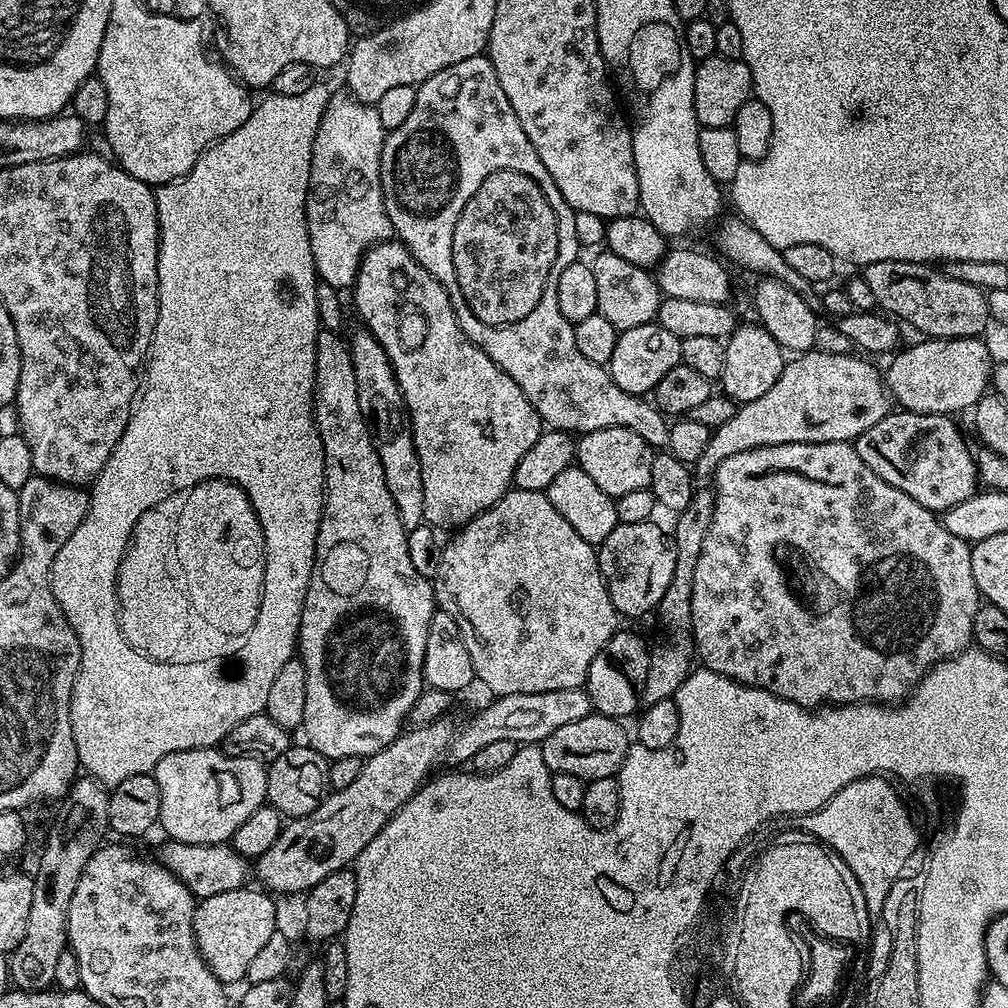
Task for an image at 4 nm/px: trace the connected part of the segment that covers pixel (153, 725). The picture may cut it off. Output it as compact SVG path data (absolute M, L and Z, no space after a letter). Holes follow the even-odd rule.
M318 82L318 83L316 83L316 84L315 84L315 85L314 85L314 86L310 86L310 90L306 90L306 91L305 91L305 92L304 92L304 93L303 93L303 94L268 94L268 97L266 97L266 98L265 98L265 100L264 100L264 101L262 101L262 102L261 102L261 104L260 104L260 101L259 101L259 103L257 103L257 104L256 104L256 105L255 105L255 107L253 107L253 109L252 109L252 113L251 113L251 114L250 114L250 118L246 118L246 122L245 122L245 123L244 123L244 124L243 124L243 125L242 125L242 126L238 126L238 130L234 130L234 131L233 131L233 132L231 132L231 134L230 134L230 135L229 135L229 136L224 136L224 137L223 137L223 138L222 138L222 139L221 139L221 140L217 140L217 141L216 141L216 143L214 143L214 144L211 144L211 146L210 146L210 147L209 147L209 148L208 148L208 149L207 149L207 150L206 150L206 151L204 151L204 152L203 152L203 153L202 153L202 154L201 154L201 155L200 155L200 157L199 157L199 158L198 158L198 162L194 162L194 166L193 166L193 167L192 167L192 169L191 169L191 170L190 170L190 171L188 171L188 173L186 173L186 175L184 175L184 177L183 177L183 178L181 178L181 180L176 180L176 181L174 181L174 183L172 183L172 184L162 184L162 185L159 185L159 187L157 187L157 188L156 188L156 189L155 189L155 194L156 194L156 209L157 209L157 210L158 210L158 226L159 226L159 227L160 227L160 249L159 249L159 250L158 250L158 302L159 302L159 303L160 303L160 305L159 305L159 306L158 306L158 318L157 318L157 319L156 319L156 325L155 325L155 326L154 326L154 334L153 334L153 335L152 335L152 341L151 341L151 342L150 342L150 346L149 346L149 347L148 347L148 355L147 355L147 357L146 357L146 376L147 376L147 372L148 372L148 385L146 385L146 386L145 386L145 388L144 388L144 385L143 385L143 388L142 388L142 395L141 395L141 396L140 396L140 397L139 397L139 400L138 400L138 403L137 403L137 404L136 404L136 405L135 405L135 407L133 407L133 410L132 410L132 415L131 415L131 416L129 416L129 417L128 417L128 425L127 425L127 426L126 426L126 430L125 430L125 431L124 431L124 433L123 433L123 434L122 434L122 438L118 438L118 446L114 446L114 450L113 450L113 451L112 451L112 453L111 453L111 454L110 454L110 458L106 458L106 466L102 466L102 470L101 470L101 471L100 471L100 473L99 473L99 474L98 474L98 478L97 478L97 479L96 479L96 480L94 480L94 481L92 481L92 483L91 483L91 485L90 485L90 495L89 495L89 497L88 497L88 513L87 513L87 514L86 514L86 518L82 518L82 522L81 522L81 523L80 523L80 525L79 525L79 526L78 526L78 530L74 530L74 534L70 534L70 538L66 538L66 542L65 542L65 543L64 543L64 545L62 545L62 550L58 550L58 558L54 558L54 566L53 566L53 567L52 567L52 589L53 589L53 590L54 590L54 598L55 598L55 599L56 599L56 601L57 601L57 602L58 602L58 606L59 606L59 607L60 607L60 609L61 609L61 610L62 610L62 614L66 614L66 622L70 622L70 626L71 626L71 627L72 627L72 629L73 629L73 630L74 630L74 634L75 634L75 635L76 635L76 637L77 637L77 638L78 638L78 642L79 642L79 643L80 643L80 668L79 668L79 669L78 669L78 670L77 670L77 671L76 671L76 681L75 681L75 682L74 682L74 690L73 690L73 691L72 691L72 697L71 697L71 698L70 698L70 726L71 726L71 727L72 727L72 733L73 733L73 734L74 734L74 746L75 746L75 747L76 747L76 749L77 749L77 750L78 750L78 758L79 758L79 759L80 759L80 766L81 766L81 769L83 769L83 771L84 771L84 772L85 772L85 773L87 773L87 775L88 775L88 776L89 776L89 777L92 777L92 778L93 778L93 779L95 779L95 780L97 780L97 781L100 781L100 782L101 782L101 784L103 784L103 785L105 785L105 786L114 786L114 785L115 785L115 784L117 784L117 783L118 783L118 782L122 782L122 781L123 781L123 780L125 780L125 779L126 779L126 778L134 778L134 774L152 774L152 773L155 773L155 770L156 770L156 767L157 767L157 766L158 766L158 762L162 762L162 758L166 758L166 754L174 754L174 753L175 753L175 752L181 752L181 751L182 751L182 750L194 750L194 749L195 749L195 748L197 748L197 747L198 747L198 744L197 744L197 742L211 742L211 743L212 743L212 744L213 744L213 745L216 745L216 746L220 746L220 745L223 745L223 742L224 742L224 739L225 739L225 738L226 738L226 734L230 734L230 730L234 730L234 726L238 726L238 722L242 722L242 721L243 721L243 720L245 720L245 719L246 719L246 718L254 718L254 714L258 714L258 713L259 713L259 712L264 712L264 707L265 707L265 706L266 706L266 697L268 697L268 695L269 695L269 694L270 694L270 686L271 686L271 684L273 684L273 682L274 682L274 677L275 677L275 676L277 676L277 675L278 675L278 670L282 670L282 666L286 666L286 662L287 662L287 661L288 661L288 660L291 660L291 659L293 659L293 657L295 657L295 656L296 656L296 655L297 655L297 652L298 652L298 641L299 641L299 639L300 639L300 623L301 623L301 622L302 622L302 606L303 606L303 605L304 605L304 603L305 603L305 602L306 602L306 590L307 590L307 589L308 589L308 587L309 587L309 586L310 586L310 578L311 578L311 577L312 577L312 571L313 571L313 570L314 570L314 562L315 562L315 561L316 561L316 539L317 539L317 538L318 538L318 526L319 526L319 525L320 525L320 519L321 519L321 518L322 518L322 514L323 514L323 513L324 513L324 447L323 447L323 446L322 446L322 438L321 438L321 437L320 437L320 435L319 435L319 434L318 434L318 430L317 430L317 429L316 429L316 417L315 417L315 415L314 415L314 413L313 413L313 411L312 411L312 389L313 389L313 388L315 388L315 387L316 387L316 343L317 343L317 342L318 342L318 334L319 334L319 333L320 333L320 332L321 332L321 331L322 331L322 329L321 329L321 324L320 324L320 320L319 320L319 314L318 314L318 303L317 303L317 302L315 302L315 286L316 286L316 283L317 283L317 281L318 281L318 277L317 277L317 275L316 275L316 267L315 267L315 266L314 266L314 254L310 254L310 234L309 234L309 233L308 233L308 223L307 223L307 222L306 222L306 210L305 210L305 209L304 209L304 207L305 207L305 206L306 206L306 198L307 198L307 197L308 197L308 187L309 187L309 186L310 186L310 174L311 174L311 173L312 173L312 151L313 151L313 150L314 150L314 138L315 138L315 137L316 137L316 135L317 135L317 134L318 134L318 126L319 126L319 125L320 125L320 123L321 123L321 122L322 122L322 114L323 114L323 113L324 113L324 111L325 111L325 110L326 110L326 106L327 106L327 105L328 105L328 97L329 97L329 95L330 95L330 89L328 89L328 88L327 88L327 86L326 86L326 85L324 85L324 82ZM213 474L214 474L214 475L216 475L216 476L236 476L236 480L240 480L240 482L239 482L239 483L238 483L238 485L237 485L237 486L238 486L238 487L240 487L240 488L243 488L243 490L244 490L244 492L245 492L245 493L247 493L247 495L248 495L248 497L249 497L249 498L250 498L250 502L251 502L251 503L252 503L252 505L253 505L253 506L254 506L254 510L255 510L255 511L256 511L256 513L257 513L257 514L258 514L258 518L259 518L259 519L260 519L260 525L261 525L261 526L262 526L262 530L263 530L263 531L264 531L264 562L263 562L263 565L262 565L262 571L263 571L263 574L264 574L264 593L263 593L263 594L261 594L261 596L260 596L260 609L259 609L259 610L258 610L258 618L257 618L257 619L256 619L256 621L255 621L255 622L254 622L254 626L253 626L253 627L252 627L252 629L251 629L251 630L250 630L250 634L249 634L249 635L248 635L248 641L246 641L246 643L245 643L245 644L244 644L244 645L243 645L243 646L241 646L241 648L240 648L240 651L239 651L239 653L238 653L238 659L237 659L237 660L236 660L236 661L235 661L235 662L228 662L228 663L224 663L224 662L217 662L217 661L214 661L214 660L207 660L207 661L206 661L206 662L190 662L190 663L189 663L189 664L186 664L186 665L180 665L180 664L163 664L163 663L162 663L162 662L158 662L158 661L157 661L157 660L147 660L147 659L146 659L146 658L145 658L145 656L143 656L143 654L141 654L141 653L140 653L140 652L136 652L136 651L134 651L134 649L132 649L132 647L131 647L131 646L130 646L130 642L126 642L126 638L125 638L125 637L124 637L124 635L123 635L123 634L122 634L122 630L121 630L121 629L120 629L120 603L119 603L119 602L118 602L118 598L117 598L117 597L116 597L116 576L117 576L117 574L119 574L119 573L120 573L120 563L121 563L121 562L122 562L122 558L123 558L123 557L124 557L124 551L125 551L125 550L126 550L126 549L127 549L127 548L128 548L128 544L129 544L129 542L130 542L130 541L131 541L131 540L132 540L132 531L133 531L133 530L134 530L134 529L136 529L136 523L137 523L137 522L138 522L138 518L142 518L142 514L143 514L143 513L145 513L145 509L148 509L148 507L149 507L149 504L153 504L153 503L154 503L154 501L155 501L155 500L160 500L160 496L164 496L164 492L168 492L168 488L172 488L172 484L176 484L176 488L180 488L180 487L182 487L182 486L183 486L183 485L184 485L184 484L192 484L192 480L200 480L200 476L212 476L212 475L213 475Z

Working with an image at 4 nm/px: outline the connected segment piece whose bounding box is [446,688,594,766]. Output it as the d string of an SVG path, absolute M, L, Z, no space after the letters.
M584 688L570 690L550 690L538 694L510 694L489 699L489 704L465 726L457 731L448 744L446 760L452 766L467 765L485 748L489 742L514 742L518 746L536 746L554 730L566 726L570 722L578 722L578 718L593 715L594 709L587 691Z

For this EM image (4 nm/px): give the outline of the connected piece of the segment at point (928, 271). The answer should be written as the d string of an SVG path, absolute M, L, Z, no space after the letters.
M891 260L863 265L862 275L866 286L870 286L877 305L889 317L905 325L908 323L925 337L937 340L979 337L980 331L990 324L985 289L970 286L970 282L958 282L958 278L945 276L939 267Z

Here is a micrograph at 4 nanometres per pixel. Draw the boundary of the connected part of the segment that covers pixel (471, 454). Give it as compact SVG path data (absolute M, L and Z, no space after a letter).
M399 239L383 240L382 243L369 248L361 256L360 271L356 274L354 285L355 292L356 312L360 315L361 322L364 323L361 325L367 331L372 332L374 338L378 338L378 342L386 350L386 354L392 363L398 386L401 392L404 393L404 406L408 414L408 423L412 430L414 450L418 454L418 462L422 466L424 519L437 530L443 530L443 528L459 530L465 524L469 524L478 514L482 514L487 508L492 508L494 502L501 500L513 487L514 470L518 466L518 462L522 462L522 454L526 454L526 450L530 450L530 446L534 446L534 442L538 442L540 437L542 431L540 415L536 413L534 406L530 406L526 394L522 394L522 390L518 390L518 382L514 382L514 378L510 378L510 374L503 372L477 344L470 342L470 338L464 333L458 318L454 314L454 306L450 306L450 298L446 294L446 290L442 290L439 282L412 257L412 251L400 243Z

